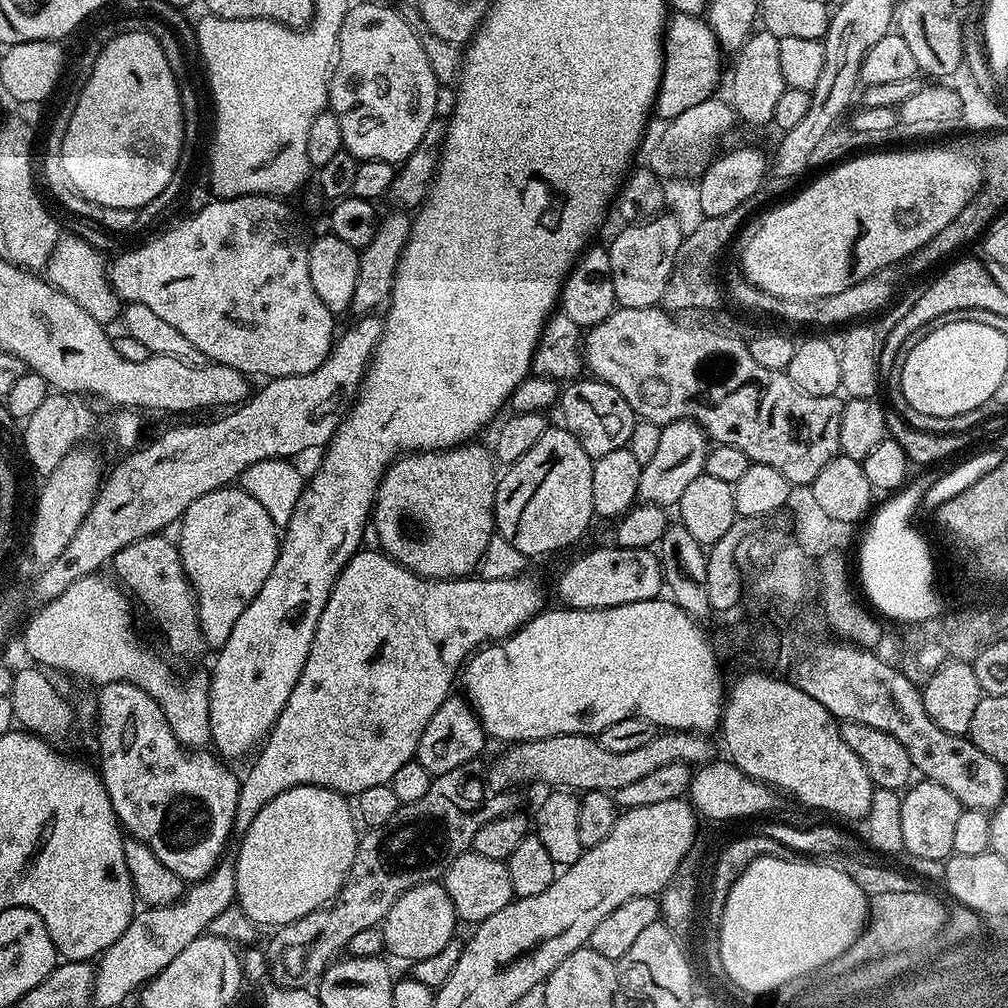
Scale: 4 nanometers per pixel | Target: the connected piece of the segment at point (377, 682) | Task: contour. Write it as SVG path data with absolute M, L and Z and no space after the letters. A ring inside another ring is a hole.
M361 550L357 552L336 578L336 585L332 587L332 593L322 610L322 618L316 627L314 642L310 646L310 654L306 658L306 666L302 666L302 674L298 678L294 690L290 690L290 698L286 698L286 706L282 706L282 714L278 714L275 724L272 725L272 731L268 733L262 747L255 753L257 756L256 761L252 764L252 769L240 780L235 831L240 834L247 832L249 826L254 822L254 818L262 809L278 794L291 788L301 788L302 786L328 788L332 792L340 793L345 798L355 798L362 790L370 790L370 786L391 785L394 774L398 774L398 770L402 766L406 766L408 760L415 757L418 738L422 738L422 730L426 730L426 722L430 722L430 718L434 718L434 710L438 710L438 706L442 706L442 702L448 699L453 691L452 679L455 676L457 679L461 675L468 657L476 649L482 648L486 644L513 636L523 624L533 620L540 612L545 611L545 608L544 588L538 581L531 580L528 574L521 574L514 578L494 578L493 580L479 578L429 580L427 576L419 576L409 568L402 567L397 560L385 556L383 551Z

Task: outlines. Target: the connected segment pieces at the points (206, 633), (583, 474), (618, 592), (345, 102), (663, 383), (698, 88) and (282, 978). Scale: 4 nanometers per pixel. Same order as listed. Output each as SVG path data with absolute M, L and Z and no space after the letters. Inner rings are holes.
M239 486L215 488L210 494L202 494L190 503L178 527L180 561L196 591L202 638L209 649L218 650L230 638L234 622L242 618L242 610L262 590L262 582L270 578L282 536L270 514L266 514L266 506Z
M547 428L518 462L503 469L496 485L495 531L529 558L560 552L582 539L594 521L590 490L593 463L593 457L582 450L567 428Z
M651 547L647 548L592 548L581 556L576 556L560 572L556 580L556 592L560 595L559 603L570 608L613 608L626 606L639 600L654 600L664 588L664 571L660 569L659 555Z
M353 3L349 7L346 18L342 22L340 37L336 43L334 67L328 82L328 108L338 118L338 126L342 126L343 151L345 153L349 152L354 158L353 161L381 160L382 162L390 162L394 166L403 164L406 158L410 158L410 154L414 154L414 150L422 142L426 130L437 119L436 103L440 100L440 91L442 91L441 85L437 81L434 70L430 70L430 62L426 58L426 50L422 50L420 37L414 34L414 30L410 30L410 26L405 22L399 11L395 12L394 9L387 8L384 4Z
M659 305L618 306L602 322L587 329L582 342L582 355L585 367L591 370L589 373L614 386L639 419L661 426L674 421L694 420L704 429L709 441L742 450L753 464L774 466L774 470L778 470L778 474L793 486L811 485L822 468L841 455L840 419L844 400L839 395L806 394L790 382L787 371L767 368L750 357L743 339L702 326L688 326L669 317L673 318Z
M675 13L664 30L664 73L654 105L655 115L669 122L690 106L715 97L720 84L720 39L708 25L707 19L690 14Z
M467 767L455 768L446 774L433 779L430 790L418 798L418 802L400 805L400 809L380 828L369 828L357 839L354 862L344 879L344 885L338 894L318 910L306 914L289 924L279 925L276 932L266 945L268 973L271 983L278 984L281 988L308 988L319 981L322 973L328 969L329 964L337 959L347 949L350 938L355 938L361 930L383 925L386 914L394 902L406 890L419 884L436 882L448 871L448 867L464 852L471 849L474 834L486 822L503 816L504 813L513 811L511 795L508 792L492 792L486 787L485 781L480 780L474 773L468 772Z

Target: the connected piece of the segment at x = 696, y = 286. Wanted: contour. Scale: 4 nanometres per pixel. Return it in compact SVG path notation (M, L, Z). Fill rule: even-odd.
M765 191L755 192L742 205L736 206L728 214L707 216L695 226L694 230L681 239L676 251L675 266L672 277L668 280L661 305L670 312L674 310L712 310L722 300L722 288L714 278L716 264L728 242L749 216L750 212L764 203L768 198Z

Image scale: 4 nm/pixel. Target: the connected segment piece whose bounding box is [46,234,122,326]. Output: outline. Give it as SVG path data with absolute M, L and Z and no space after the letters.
M61 235L54 246L52 257L48 260L46 276L59 292L74 298L74 302L78 302L78 306L82 306L82 310L86 310L86 314L90 314L90 318L98 323L106 326L121 315L122 301L112 288L109 265L106 260L104 264L94 245L87 244L76 236Z

